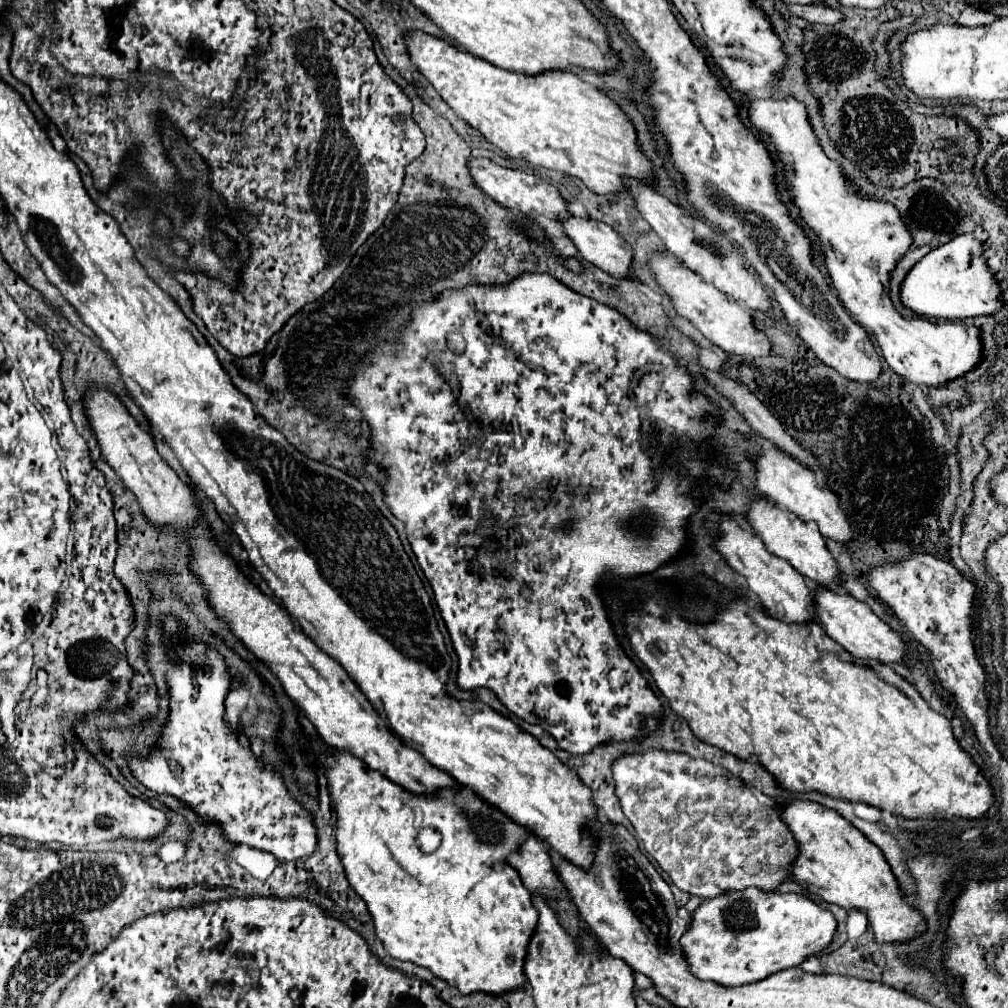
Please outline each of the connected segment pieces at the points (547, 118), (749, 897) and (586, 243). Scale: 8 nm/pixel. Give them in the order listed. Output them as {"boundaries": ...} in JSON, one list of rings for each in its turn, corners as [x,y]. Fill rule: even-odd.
{"boundaries":[[[[422,30],[404,32],[404,42],[410,62],[436,88],[436,92],[454,110],[454,114],[466,120],[472,128],[480,130],[488,142],[498,146],[508,156],[522,158],[534,166],[544,166],[550,170],[566,172],[570,176],[578,176],[596,194],[610,194],[622,190],[622,176],[634,176],[650,184],[652,164],[638,150],[636,130],[630,120],[604,92],[580,80],[576,74],[566,70],[546,70],[542,74],[528,76],[514,70],[502,70]]],[[[746,888],[702,900],[680,944],[694,976],[724,986],[740,986],[798,966],[810,954],[824,950],[834,932],[836,920],[832,912],[820,908],[810,898]]],[[[580,216],[560,218],[558,224],[564,228],[566,236],[574,242],[584,260],[596,264],[616,278],[630,274],[632,250],[610,226]]]]}

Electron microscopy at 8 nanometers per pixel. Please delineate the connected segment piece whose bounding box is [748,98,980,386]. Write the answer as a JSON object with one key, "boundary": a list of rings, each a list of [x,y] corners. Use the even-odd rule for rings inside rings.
{"boundary":[[[750,98],[750,108],[748,108],[748,120],[750,124],[770,136],[770,144],[776,148],[776,156],[782,162],[782,174],[788,192],[792,194],[792,202],[800,212],[800,218],[804,224],[818,236],[820,240],[820,250],[824,256],[824,266],[828,268],[830,280],[834,290],[838,292],[838,298],[846,312],[870,330],[886,358],[886,364],[908,378],[910,382],[918,386],[932,386],[932,384],[944,384],[946,380],[958,378],[972,370],[980,362],[980,330],[976,326],[962,326],[956,322],[944,322],[942,326],[938,322],[930,322],[926,318],[912,318],[904,320],[892,306],[888,298],[888,280],[890,280],[890,270],[894,270],[894,264],[906,254],[906,250],[912,244],[912,236],[908,228],[902,224],[898,210],[888,204],[888,202],[874,202],[874,200],[862,200],[856,196],[852,184],[842,176],[840,168],[836,162],[828,160],[822,148],[816,142],[816,136],[812,132],[812,126],[806,118],[806,108],[802,102],[794,98],[786,100],[752,100]]]}

